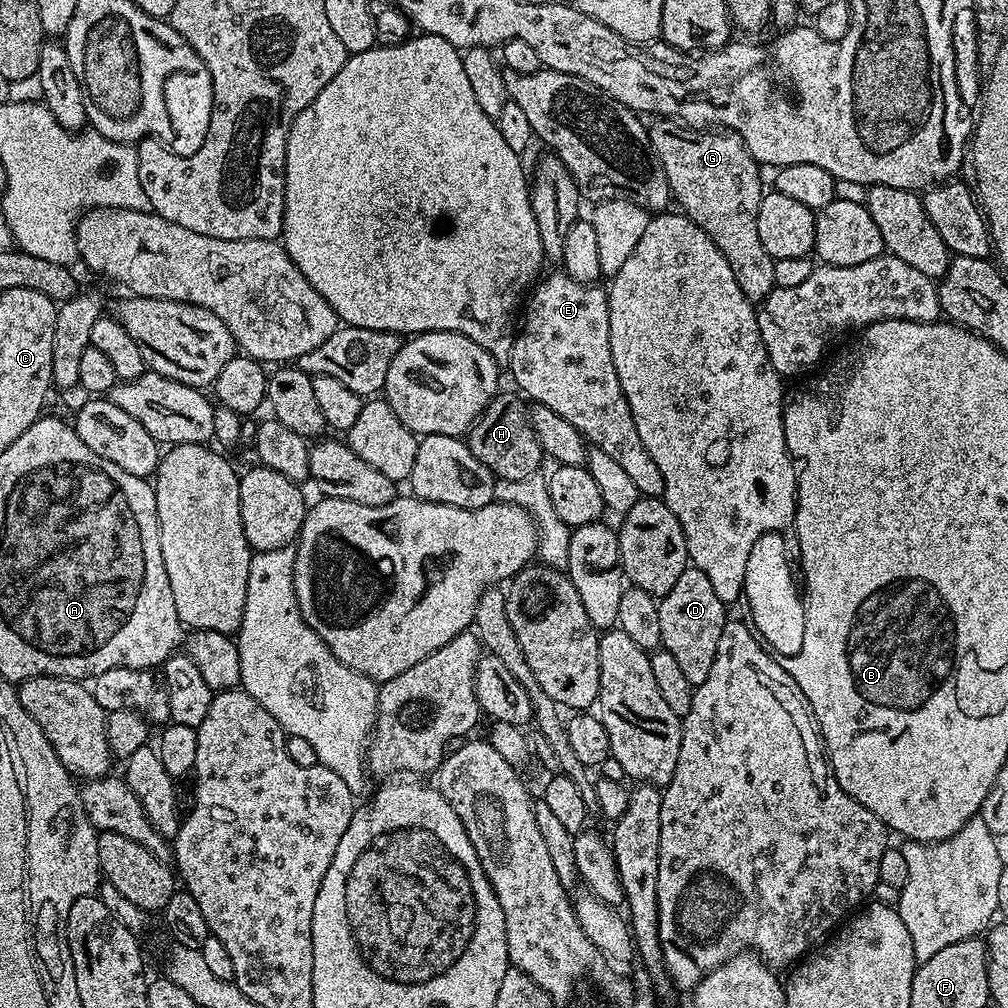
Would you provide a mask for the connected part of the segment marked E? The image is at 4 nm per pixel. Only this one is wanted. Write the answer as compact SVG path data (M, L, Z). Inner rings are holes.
M566 274L559 275L545 275L527 297L526 311L516 333L510 361L512 380L517 384L515 387L529 401L546 406L554 410L554 414L566 418L566 422L570 422L570 426L574 426L574 430L578 430L591 447L614 458L614 462L626 470L627 477L634 482L641 497L663 497L662 470L654 466L654 458L650 458L646 446L642 446L642 438L638 438L626 394L622 394L622 386L618 382L618 370L614 370L614 358L610 354L607 291L596 284L583 284Z

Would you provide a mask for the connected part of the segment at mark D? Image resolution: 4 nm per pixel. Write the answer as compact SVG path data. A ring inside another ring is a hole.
M687 567L678 574L678 582L665 596L659 597L658 623L662 630L660 639L663 651L674 654L678 667L685 678L694 686L706 682L710 678L710 666L714 666L714 658L718 654L718 638L722 638L722 630L726 621L726 605L714 586L702 570Z

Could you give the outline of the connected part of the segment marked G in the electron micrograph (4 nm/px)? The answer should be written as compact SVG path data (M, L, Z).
M667 118L657 119L655 123L656 125L651 125L651 127L648 128L648 142L655 159L659 160L662 170L666 174L666 182L672 191L672 200L675 201L675 203L680 203L680 205L678 205L679 211L683 213L683 215L691 218L710 238L710 242L714 242L714 246L718 246L718 250L722 250L722 258L726 258L726 262L730 262L730 270L734 270L734 282L738 282L742 294L746 294L749 300L753 302L763 300L764 297L772 293L772 289L776 287L776 283L774 282L774 260L770 254L766 254L766 246L762 246L762 238L758 238L758 206L760 205L760 197L762 195L762 187L760 188L761 165L756 163L756 159L750 155L744 143L740 140L740 137L734 132L690 128L687 124L680 123L679 120L670 120Z

